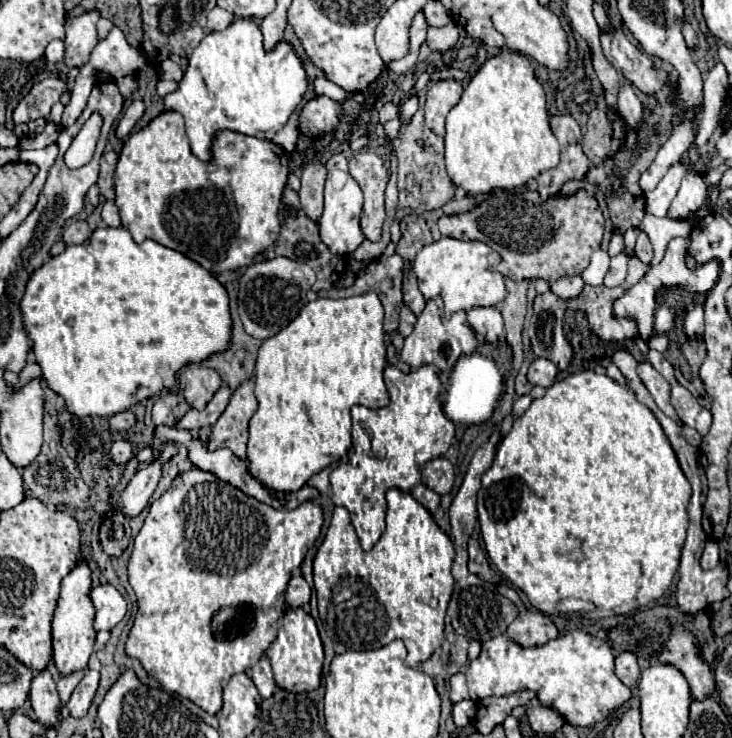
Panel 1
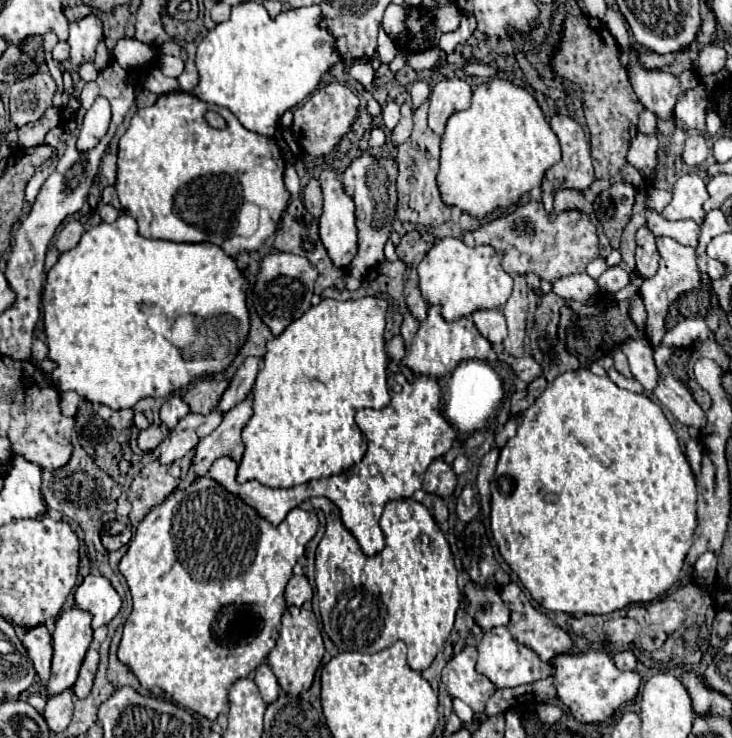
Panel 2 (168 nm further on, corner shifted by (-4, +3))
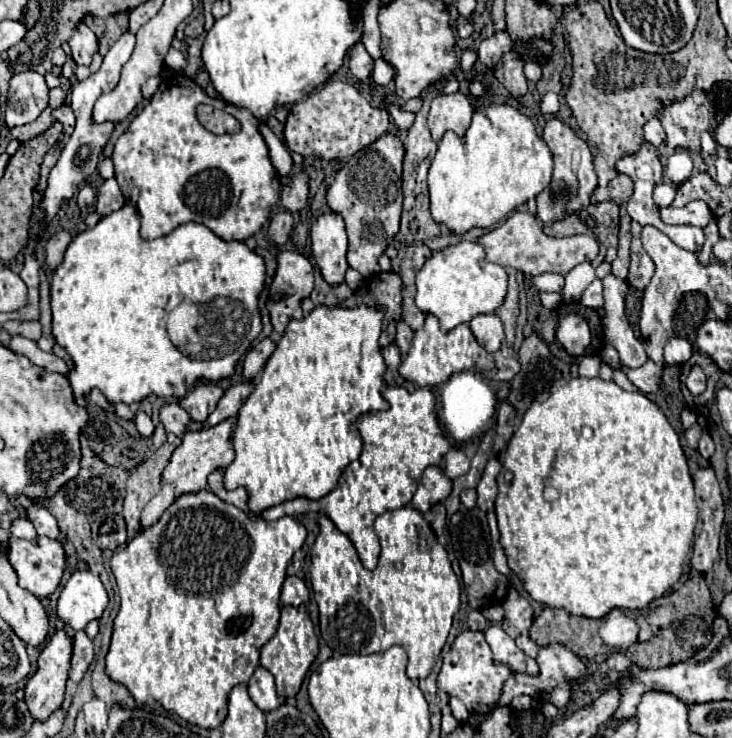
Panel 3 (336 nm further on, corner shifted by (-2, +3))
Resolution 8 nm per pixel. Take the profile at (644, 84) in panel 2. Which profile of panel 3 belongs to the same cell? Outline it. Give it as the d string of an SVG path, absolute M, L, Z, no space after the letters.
M692 90L680 100L658 110L658 120L666 130L668 148L700 152L700 134L710 128L716 106L704 90Z

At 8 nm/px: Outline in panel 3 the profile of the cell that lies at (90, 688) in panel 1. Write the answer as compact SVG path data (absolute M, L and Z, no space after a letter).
M86 632L74 634L74 652L72 652L72 668L70 668L70 680L76 684L84 678L90 662L94 660L94 644L86 636Z

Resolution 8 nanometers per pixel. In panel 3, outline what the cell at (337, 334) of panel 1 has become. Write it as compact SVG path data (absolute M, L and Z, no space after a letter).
M322 304L322 306L316 306L306 318L294 320L294 322L290 322L286 326L280 342L276 344L274 354L268 358L268 362L264 366L262 378L258 380L254 392L248 396L248 400L240 408L238 422L236 422L236 428L234 428L234 438L232 438L234 440L236 458L224 470L224 486L228 490L244 486L248 490L248 494L250 494L248 506L250 506L250 510L254 514L262 512L264 508L276 506L280 502L292 500L296 496L306 496L306 498L312 498L312 500L318 500L318 498L326 496L338 484L338 478L344 474L344 468L360 456L360 452L362 452L362 438L360 438L360 432L356 428L356 418L360 414L364 414L364 412L370 412L370 410L388 410L388 402L382 398L382 374L384 374L386 366L384 366L380 344L378 344L378 338L380 338L380 332L382 332L382 318L384 318L384 314L378 308L370 308L366 304L360 304L360 306L354 306L354 308L342 308L342 306L332 306L330 308L330 306Z

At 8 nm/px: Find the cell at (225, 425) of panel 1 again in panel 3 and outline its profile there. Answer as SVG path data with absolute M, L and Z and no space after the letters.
M228 418L208 430L186 432L182 444L174 450L166 470L162 472L162 482L172 482L176 486L176 496L186 492L196 492L206 486L206 476L216 468L226 468L234 460L234 446L232 446L232 430L236 426L236 418Z

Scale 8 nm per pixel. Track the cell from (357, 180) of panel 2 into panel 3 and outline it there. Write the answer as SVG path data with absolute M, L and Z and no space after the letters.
M384 134L368 148L356 152L336 172L334 182L328 188L328 204L346 222L348 232L348 264L364 278L380 272L378 256L384 254L388 242L394 238L400 226L402 212L402 142L394 134Z

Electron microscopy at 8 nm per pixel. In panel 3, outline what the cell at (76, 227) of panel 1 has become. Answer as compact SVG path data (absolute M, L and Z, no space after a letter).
M60 230L60 232L56 232L56 234L48 240L48 244L46 244L46 262L48 262L48 266L50 266L52 270L62 262L64 252L66 252L70 240L72 240L72 236L70 236L68 230Z

